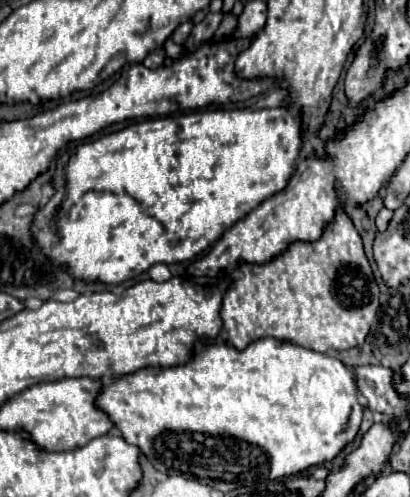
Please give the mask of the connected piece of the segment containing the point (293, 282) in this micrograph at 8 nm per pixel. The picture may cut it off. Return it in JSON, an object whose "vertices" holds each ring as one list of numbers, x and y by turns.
{"vertices":[[346,212,336,214,334,222,324,230,320,240,294,242,284,254,274,258,272,262,264,266,242,264,240,272,242,272,242,278,232,282,232,286,224,294,224,302,220,310,228,340,236,350,244,350,250,342,268,338,268,336,288,340,292,344,298,344,316,352,348,350,364,344,370,332,370,326,376,320,380,290,374,280,368,258,364,254,362,240]]}

